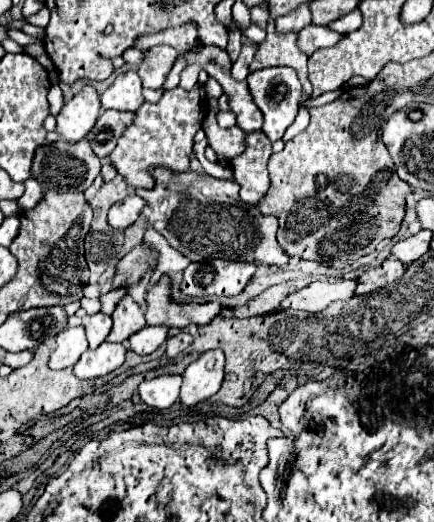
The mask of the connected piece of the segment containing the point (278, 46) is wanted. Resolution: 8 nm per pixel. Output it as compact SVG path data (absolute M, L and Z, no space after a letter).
M269 23L267 25L267 39L259 45L249 71L274 66L297 69L302 84L302 96L306 96L306 92L310 92L307 55L297 47L297 35L295 33L291 33L291 35L275 35L275 31L271 31L271 23Z

